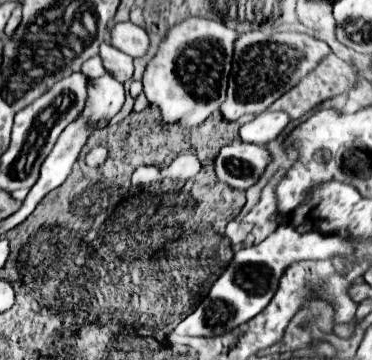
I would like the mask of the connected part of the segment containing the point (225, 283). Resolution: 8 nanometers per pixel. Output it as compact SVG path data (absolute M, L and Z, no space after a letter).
M282 223L270 237L252 247L242 247L234 253L232 263L220 275L220 279L212 285L210 293L200 301L194 313L190 313L184 321L178 323L176 333L180 335L196 335L196 337L212 337L230 331L258 315L274 297L278 289L278 281L282 273L296 261L312 261L312 259L330 259L334 255L346 257L352 253L352 245L338 237L326 235L318 231L298 233L292 225Z

